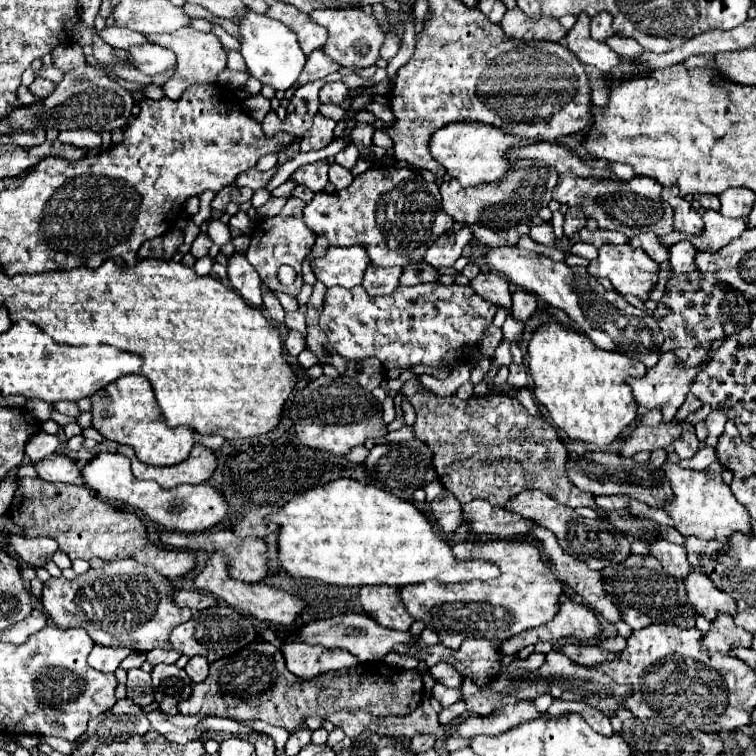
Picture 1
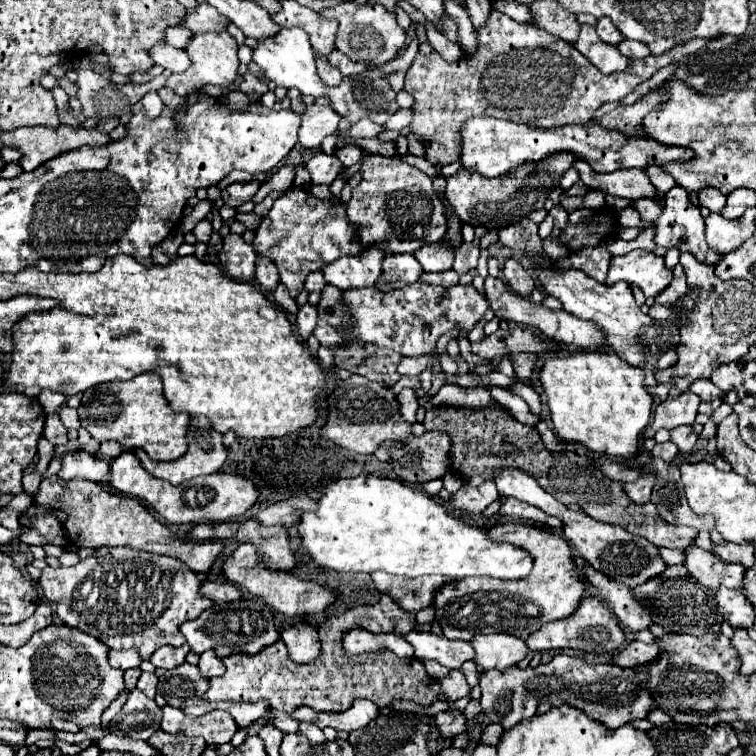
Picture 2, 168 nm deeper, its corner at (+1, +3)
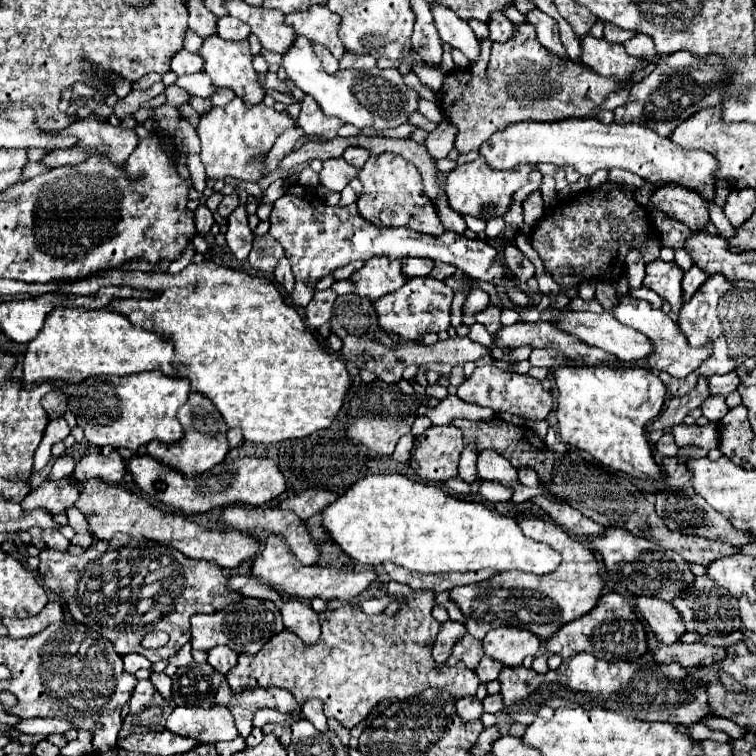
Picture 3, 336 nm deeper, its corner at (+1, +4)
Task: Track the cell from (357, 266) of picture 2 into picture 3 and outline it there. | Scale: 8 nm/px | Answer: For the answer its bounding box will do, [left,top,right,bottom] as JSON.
[351,257,407,301]

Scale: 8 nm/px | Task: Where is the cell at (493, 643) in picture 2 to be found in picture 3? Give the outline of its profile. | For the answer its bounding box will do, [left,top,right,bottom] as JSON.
[483,627,541,667]

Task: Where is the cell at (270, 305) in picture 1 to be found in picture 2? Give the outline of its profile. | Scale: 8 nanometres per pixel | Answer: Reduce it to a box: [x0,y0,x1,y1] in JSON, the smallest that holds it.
[255,258,279,294]

